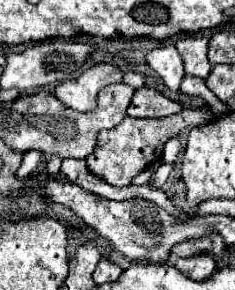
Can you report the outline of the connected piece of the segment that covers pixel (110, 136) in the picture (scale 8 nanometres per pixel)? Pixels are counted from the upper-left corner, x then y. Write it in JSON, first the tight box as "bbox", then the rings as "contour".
{"bbox":[86,107,212,187],"contour":[[[210,107],[200,109],[184,109],[178,115],[170,115],[164,119],[134,119],[126,117],[120,125],[108,131],[98,133],[98,141],[94,151],[86,157],[88,171],[100,179],[104,179],[112,187],[124,187],[130,185],[130,181],[142,173],[150,163],[156,163],[162,155],[162,149],[168,139],[178,137],[184,129],[196,129],[200,125],[206,125],[212,119]]]}

